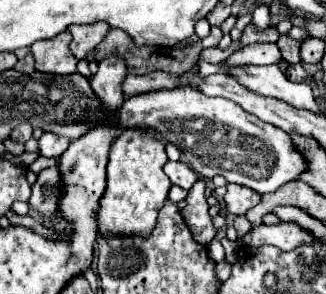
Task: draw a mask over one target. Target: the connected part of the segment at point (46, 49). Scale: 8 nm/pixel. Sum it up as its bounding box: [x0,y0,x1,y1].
[32,32,78,74]

